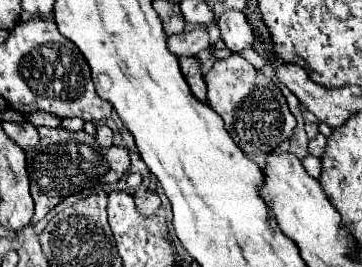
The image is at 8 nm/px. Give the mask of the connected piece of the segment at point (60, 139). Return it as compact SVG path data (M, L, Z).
M39 127L39 137L39 145L27 151L27 171L31 179L31 195L35 199L35 215L31 219L31 225L41 221L49 213L49 209L61 203L65 197L95 187L99 183L117 183L117 177L123 177L129 171L127 149L115 145L103 149L85 131L67 133L59 127Z

